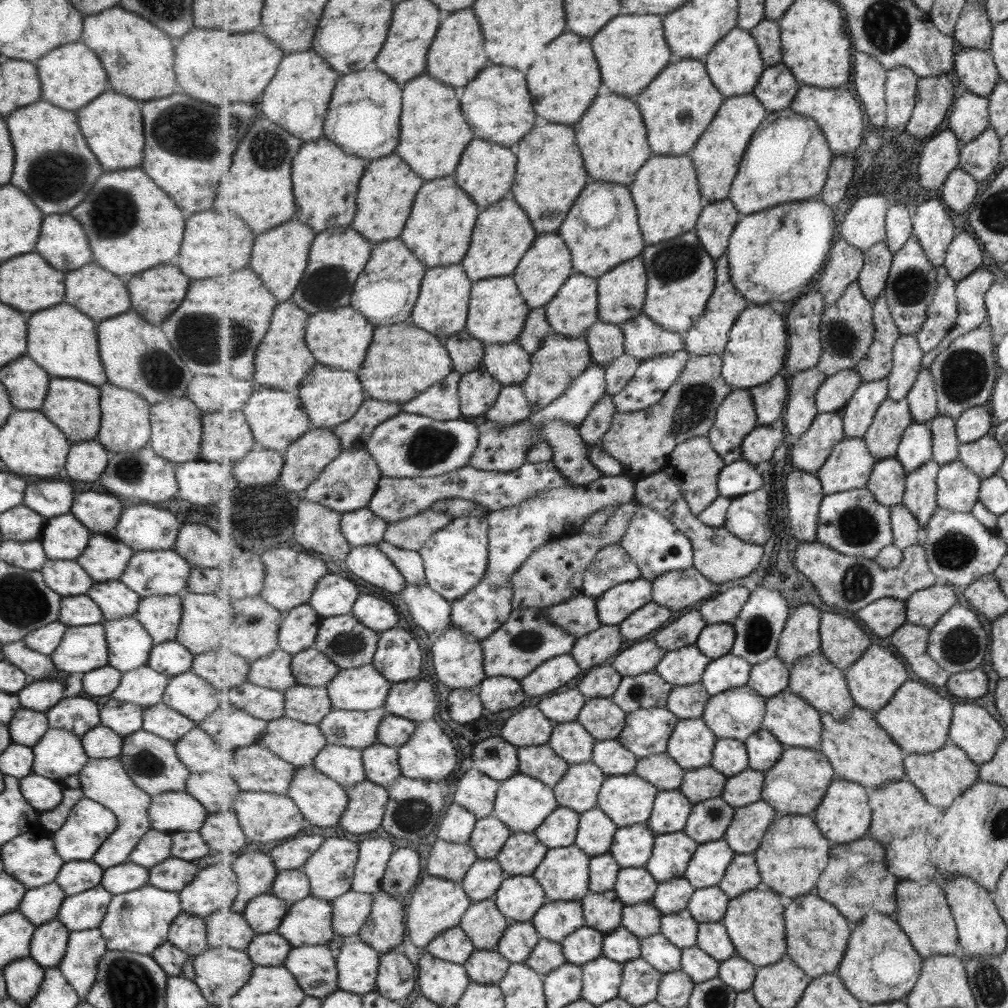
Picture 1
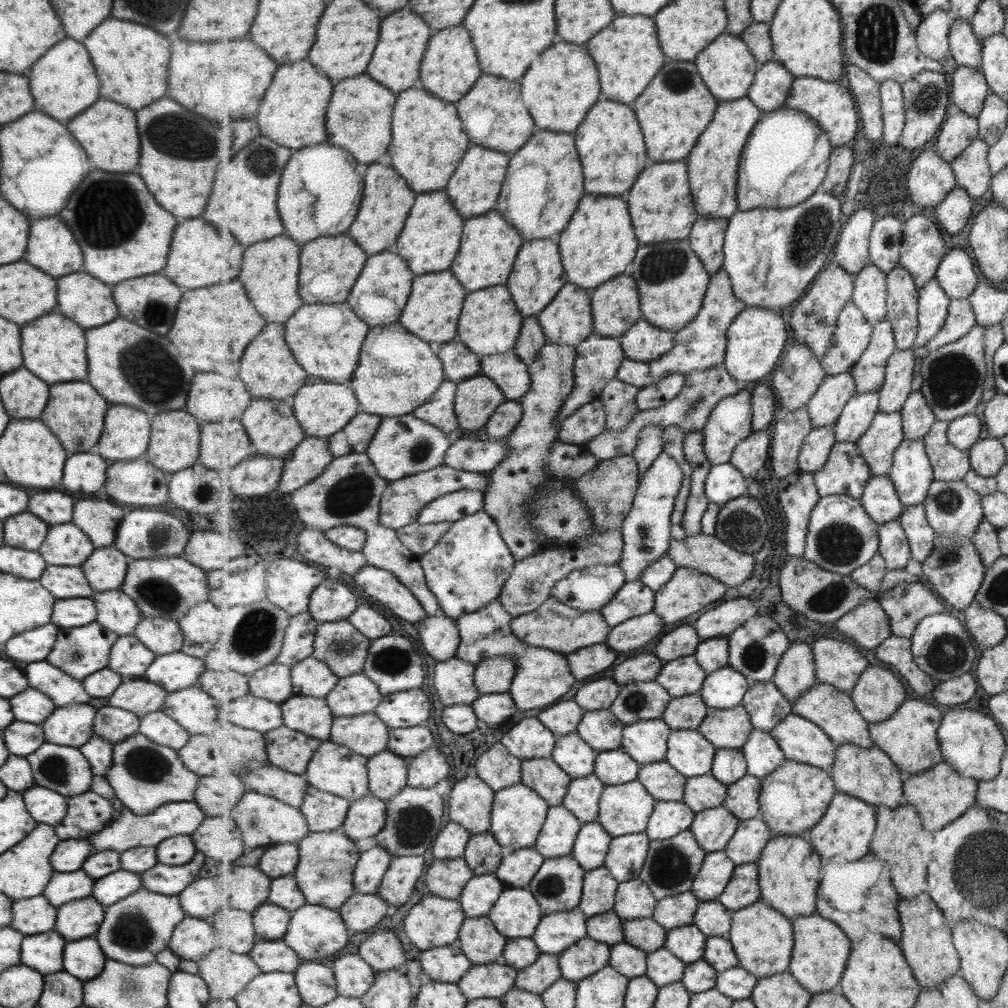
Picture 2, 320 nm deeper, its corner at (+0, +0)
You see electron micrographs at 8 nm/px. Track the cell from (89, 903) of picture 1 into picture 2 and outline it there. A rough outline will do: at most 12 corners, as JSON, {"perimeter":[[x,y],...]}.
{"perimeter":[[93,897],[56,908],[53,930],[72,941],[92,936],[104,917]]}

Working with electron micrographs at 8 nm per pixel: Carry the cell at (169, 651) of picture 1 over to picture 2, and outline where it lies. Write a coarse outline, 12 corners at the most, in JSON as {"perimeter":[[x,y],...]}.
{"perimeter":[[154,657],[143,678],[171,693],[196,686],[202,659]]}

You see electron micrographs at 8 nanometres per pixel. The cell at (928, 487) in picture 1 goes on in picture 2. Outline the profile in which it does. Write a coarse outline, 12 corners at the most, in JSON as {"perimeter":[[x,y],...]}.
{"perimeter":[[924,503],[908,506],[899,518],[912,558],[923,565],[938,532]]}

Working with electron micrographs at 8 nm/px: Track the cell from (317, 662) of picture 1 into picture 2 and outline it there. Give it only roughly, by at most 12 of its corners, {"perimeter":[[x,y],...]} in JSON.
{"perimeter":[[308,656],[292,666],[294,695],[327,699],[340,677]]}

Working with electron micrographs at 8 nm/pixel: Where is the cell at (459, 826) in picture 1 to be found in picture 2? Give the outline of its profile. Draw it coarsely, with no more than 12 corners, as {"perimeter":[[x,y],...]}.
{"perimeter":[[449,820],[432,848],[433,858],[464,858],[472,836]]}

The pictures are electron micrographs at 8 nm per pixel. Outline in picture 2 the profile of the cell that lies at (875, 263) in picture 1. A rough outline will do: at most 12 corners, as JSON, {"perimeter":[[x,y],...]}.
{"perimeter":[[888,273],[855,274],[852,300],[872,325],[888,315]]}

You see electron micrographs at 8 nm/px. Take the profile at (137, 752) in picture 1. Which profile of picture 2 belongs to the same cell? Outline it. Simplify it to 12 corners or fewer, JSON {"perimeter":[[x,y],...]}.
{"perimeter":[[138,732],[112,745],[104,774],[145,816],[189,802],[199,777]]}

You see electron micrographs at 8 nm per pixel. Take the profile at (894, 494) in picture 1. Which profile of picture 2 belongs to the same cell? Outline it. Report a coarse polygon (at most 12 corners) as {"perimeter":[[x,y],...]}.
{"perimeter":[[890,475],[875,476],[861,498],[875,522],[899,520],[901,496]]}

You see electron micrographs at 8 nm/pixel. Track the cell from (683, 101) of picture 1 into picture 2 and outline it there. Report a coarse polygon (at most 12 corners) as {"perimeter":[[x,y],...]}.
{"perimeter":[[694,61],[666,67],[637,100],[648,156],[683,161],[720,102]]}

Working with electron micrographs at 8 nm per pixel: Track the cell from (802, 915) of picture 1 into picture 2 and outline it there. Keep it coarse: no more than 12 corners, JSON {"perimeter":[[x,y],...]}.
{"perimeter":[[819,914],[795,919],[789,971],[838,990],[853,942]]}

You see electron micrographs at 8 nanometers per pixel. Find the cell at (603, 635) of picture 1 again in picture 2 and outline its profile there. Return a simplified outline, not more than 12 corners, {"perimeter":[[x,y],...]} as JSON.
{"perimeter":[[603,642],[567,655],[580,681],[607,670],[617,651]]}

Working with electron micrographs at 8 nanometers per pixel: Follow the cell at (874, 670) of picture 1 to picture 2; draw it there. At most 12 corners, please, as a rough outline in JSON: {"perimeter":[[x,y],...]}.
{"perimeter":[[867,667],[850,695],[869,723],[907,700],[893,672]]}

